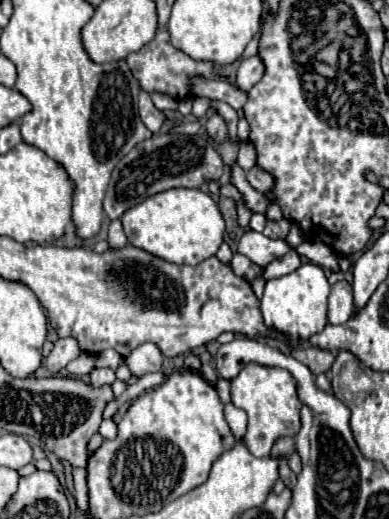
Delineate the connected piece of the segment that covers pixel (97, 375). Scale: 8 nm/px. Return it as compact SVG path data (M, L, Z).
M94 368L90 372L90 386L92 388L102 388L102 386L110 386L114 384L116 374L110 368Z

